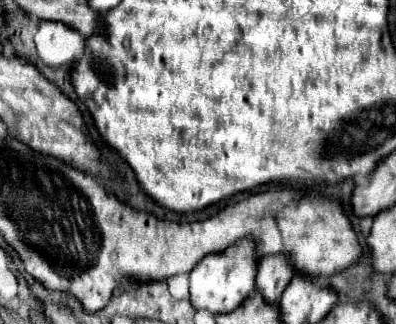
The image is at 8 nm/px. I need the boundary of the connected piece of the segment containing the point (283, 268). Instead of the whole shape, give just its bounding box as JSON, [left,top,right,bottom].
[256,255,294,303]

